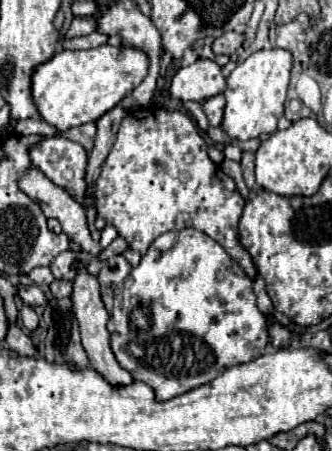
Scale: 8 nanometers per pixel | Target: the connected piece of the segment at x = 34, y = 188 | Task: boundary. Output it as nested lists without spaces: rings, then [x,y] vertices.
[[[31,167],[31,169],[27,171],[27,175],[19,181],[19,185],[21,185],[21,189],[23,189],[33,201],[37,201],[37,203],[41,205],[45,217],[55,217],[55,219],[61,223],[61,227],[65,229],[67,237],[69,237],[75,245],[79,245],[79,247],[83,247],[85,251],[89,251],[94,257],[96,257],[118,236],[118,233],[113,226],[106,225],[101,231],[100,240],[98,242],[94,241],[91,237],[91,233],[89,233],[89,227],[87,227],[85,207],[83,207],[79,201],[75,201],[63,187],[53,185],[53,183],[51,183],[51,181],[37,169],[37,167]]]

